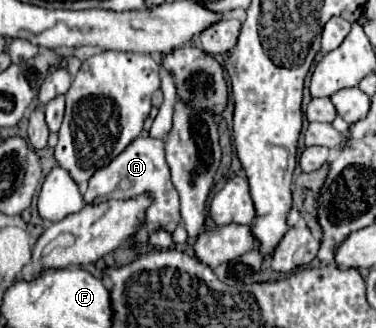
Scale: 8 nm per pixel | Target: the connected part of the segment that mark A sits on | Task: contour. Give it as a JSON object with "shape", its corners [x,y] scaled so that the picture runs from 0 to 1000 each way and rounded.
{"shape":[[[364,418],[354,424],[279,515],[258,515],[247,540],[231,558],[231,582],[221,595],[231,625],[258,625],[290,607],[354,607],[364,595],[396,595],[402,625],[386,643],[380,680],[364,710],[343,729],[343,753],[370,753],[396,741],[396,716],[407,704],[439,698],[444,710],[460,710],[481,655],[476,655],[476,595],[455,558],[449,503],[439,491],[439,454],[434,454],[434,424],[407,424],[407,418]]]}

